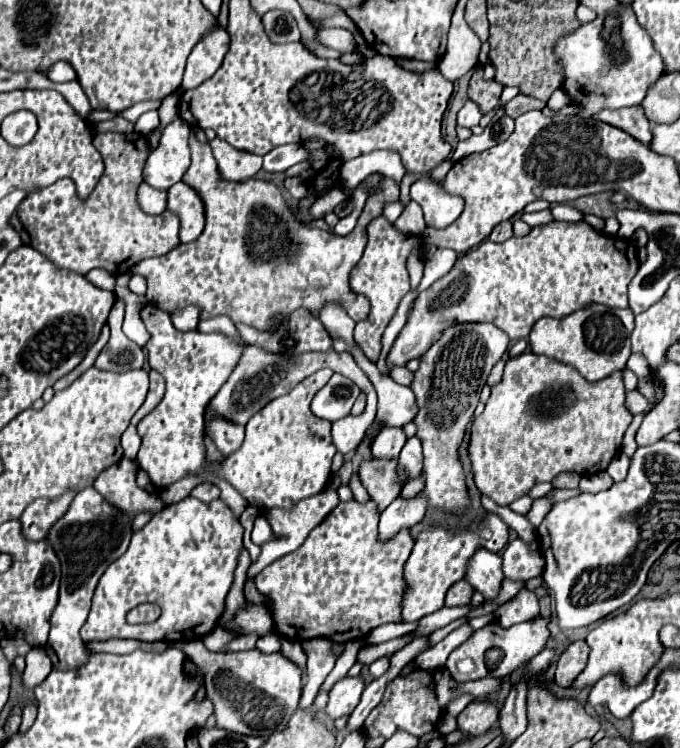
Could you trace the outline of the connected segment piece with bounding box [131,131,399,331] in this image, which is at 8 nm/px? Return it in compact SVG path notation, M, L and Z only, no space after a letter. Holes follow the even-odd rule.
M191 131L191 135L189 135L189 147L191 147L191 165L183 175L183 183L193 187L199 193L199 197L203 199L207 221L205 221L203 233L193 243L181 243L161 257L141 259L139 263L135 263L131 267L131 273L139 273L147 279L147 299L149 299L149 303L153 303L153 307L173 313L173 311L193 305L201 311L201 321L217 317L217 315L227 315L233 323L243 323L253 329L259 329L259 331L271 331L275 327L277 315L283 317L287 313L293 313L299 307L309 309L313 317L319 317L319 311L327 303L341 305L347 311L347 315L353 317L353 321L361 321L367 317L369 301L367 301L367 297L357 295L351 289L349 273L363 255L363 249L367 243L367 225L383 213L383 207L387 203L395 203L399 199L399 185L393 179L387 179L387 183L383 183L383 191L379 191L379 195L375 195L375 199L367 199L367 203L359 215L357 227L349 235L339 237L339 235L331 235L321 229L301 227L299 219L293 217L291 207L285 203L281 191L273 183L267 183L267 181L261 181L255 177L241 181L241 183L227 183L225 179L219 179L215 159L211 155L211 147L209 147L209 143L197 141L195 131ZM255 239L279 239L281 241L279 255L273 255L263 261L259 257L259 253L251 251L251 249L255 249ZM315 269L325 271L327 279L315 277L313 281L309 281L309 275ZM311 283L321 283L323 289L315 291L311 287Z

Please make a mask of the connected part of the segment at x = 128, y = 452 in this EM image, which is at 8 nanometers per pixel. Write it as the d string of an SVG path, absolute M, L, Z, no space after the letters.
M129 425L127 431L125 431L123 437L121 437L121 447L123 447L125 457L127 457L127 459L135 459L137 451L139 451L139 445L141 445L141 437L137 435L135 425Z

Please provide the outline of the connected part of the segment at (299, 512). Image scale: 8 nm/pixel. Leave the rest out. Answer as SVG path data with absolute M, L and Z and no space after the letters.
M327 487L327 491L323 491L323 495L313 495L311 499L305 499L303 503L297 503L295 505L295 511L273 511L273 533L275 537L267 543L261 545L261 555L259 559L249 567L247 571L247 577L255 577L259 571L263 571L269 563L273 563L275 559L287 555L287 553L293 553L295 549L299 549L303 545L303 541L307 539L307 535L339 505L339 495L337 495L337 489L331 489Z

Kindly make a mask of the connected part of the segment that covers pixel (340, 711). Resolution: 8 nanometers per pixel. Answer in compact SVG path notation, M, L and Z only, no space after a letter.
M345 677L335 683L335 687L329 691L329 701L325 707L325 713L331 719L347 717L357 707L361 693L363 693L363 679L361 677Z

